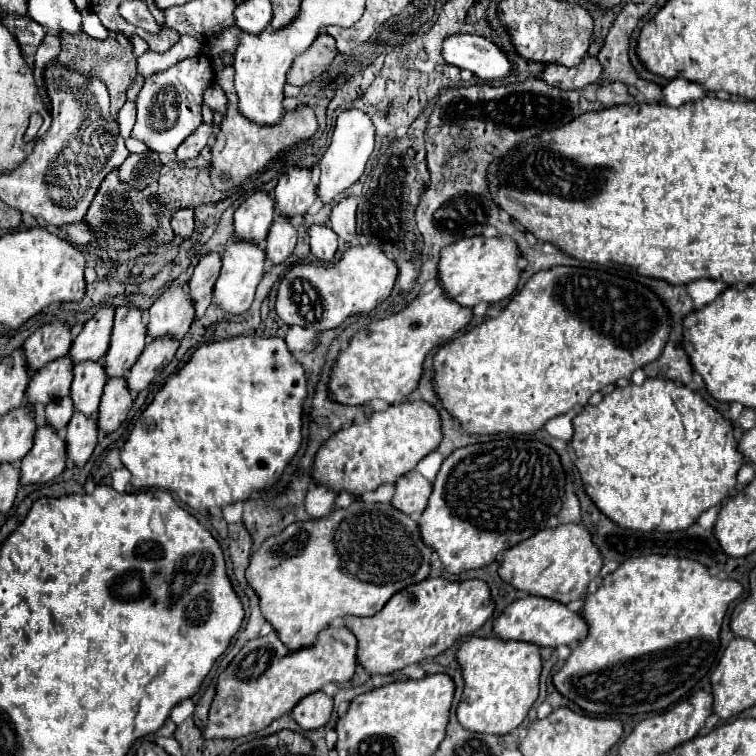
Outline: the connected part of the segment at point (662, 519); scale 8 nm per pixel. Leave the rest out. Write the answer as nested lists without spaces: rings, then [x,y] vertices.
[[[646,379],[644,385],[626,385],[626,387],[616,387],[612,393],[608,393],[604,397],[602,403],[598,405],[586,405],[576,417],[574,417],[574,437],[572,437],[572,447],[578,455],[576,467],[580,469],[582,481],[584,481],[584,489],[590,495],[590,499],[598,505],[598,509],[612,519],[616,525],[620,527],[628,527],[628,529],[636,529],[636,531],[684,531],[688,527],[692,527],[698,517],[708,511],[710,507],[722,503],[724,499],[728,499],[728,493],[738,485],[736,475],[740,471],[740,467],[746,463],[744,455],[738,451],[738,441],[734,437],[734,425],[730,419],[726,419],[722,413],[718,413],[712,405],[708,405],[704,401],[704,397],[698,391],[688,389],[686,385],[672,381],[672,379]]]

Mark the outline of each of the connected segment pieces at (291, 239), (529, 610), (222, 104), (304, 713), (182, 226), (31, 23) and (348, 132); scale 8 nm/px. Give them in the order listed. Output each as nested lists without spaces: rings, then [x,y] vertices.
[[[280,217],[274,219],[274,225],[270,227],[270,237],[266,239],[266,257],[270,265],[282,265],[296,247],[296,229],[290,221],[280,221]]]
[[[524,595],[516,599],[510,607],[504,609],[504,613],[494,621],[494,633],[500,639],[516,639],[516,641],[528,641],[538,647],[560,647],[560,645],[572,645],[576,641],[586,639],[588,635],[588,623],[584,617],[576,611],[570,611],[564,603],[558,603],[554,599],[536,597],[536,595]]]
[[[218,83],[210,85],[210,89],[204,93],[204,103],[212,109],[212,111],[218,111],[218,113],[224,113],[226,111],[226,105],[228,105],[228,97],[224,95],[222,87]]]
[[[316,691],[304,697],[292,709],[292,717],[302,729],[320,729],[330,721],[332,711],[334,711],[334,699],[324,691]]]
[[[190,207],[176,211],[172,217],[172,229],[178,237],[190,239],[194,233],[194,211]]]
[[[4,15],[2,19],[4,27],[12,33],[12,37],[18,41],[20,49],[24,55],[32,57],[38,49],[38,45],[44,41],[46,37],[46,29],[42,25],[38,25],[34,19],[30,17],[20,17],[20,15]]]
[[[348,109],[338,115],[332,143],[320,161],[320,183],[318,183],[316,191],[324,205],[330,205],[336,199],[336,195],[346,191],[350,185],[354,185],[362,177],[364,167],[374,151],[374,143],[376,143],[374,141],[374,125],[364,111]]]

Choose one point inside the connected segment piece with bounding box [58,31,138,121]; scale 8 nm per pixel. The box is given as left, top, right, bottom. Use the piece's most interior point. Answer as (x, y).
(110, 60)

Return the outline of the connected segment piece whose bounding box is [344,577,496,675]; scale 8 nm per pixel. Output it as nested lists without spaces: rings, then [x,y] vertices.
[[[430,577],[398,591],[376,615],[348,617],[344,619],[344,625],[358,637],[360,665],[372,675],[386,675],[444,653],[460,637],[478,631],[494,615],[494,609],[496,603],[490,597],[488,583],[480,579],[448,581],[444,577]]]

